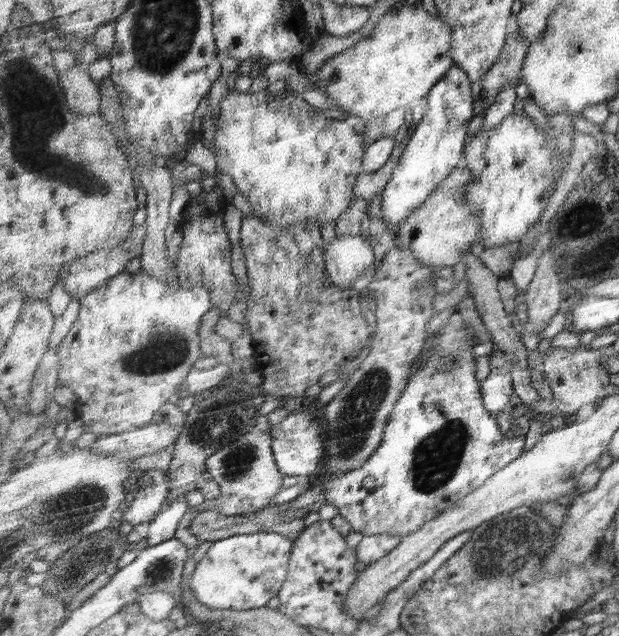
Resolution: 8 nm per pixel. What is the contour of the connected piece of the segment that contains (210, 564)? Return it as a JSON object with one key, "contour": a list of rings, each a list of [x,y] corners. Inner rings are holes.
{"contour":[[[256,532],[216,541],[196,564],[189,587],[204,605],[212,609],[240,611],[266,607],[288,577],[294,542],[277,532]]]}

